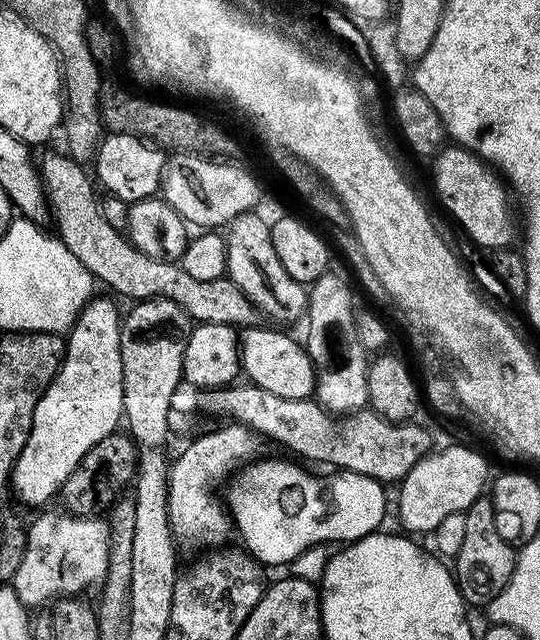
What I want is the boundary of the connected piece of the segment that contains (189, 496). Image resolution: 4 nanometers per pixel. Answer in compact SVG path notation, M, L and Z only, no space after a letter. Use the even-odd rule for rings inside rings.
M227 424L229 426L223 426L220 430L211 430L208 434L203 434L200 436L196 442L191 442L187 447L184 448L183 451L179 454L179 459L172 461L169 466L169 473L167 476L167 516L171 521L171 528L176 539L180 538L188 538L191 542L219 542L215 544L223 544L223 542L227 538L227 533L232 533L233 530L233 522L229 517L228 511L225 509L224 503L221 501L220 495L219 498L215 495L215 489L219 486L219 480L227 477L228 479L231 475L234 475L236 471L240 469L244 464L250 463L252 460L258 459L260 457L259 454L259 442L261 442L260 435L256 434L251 429L244 429L239 435L235 435L236 427L231 424Z

